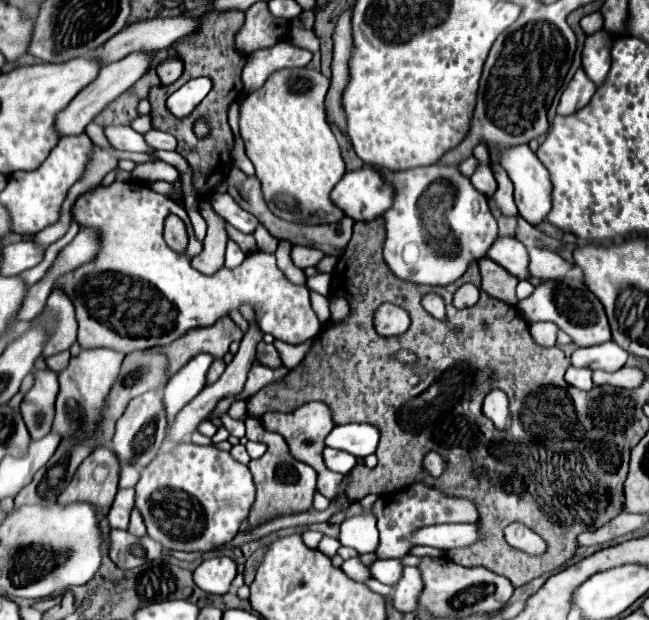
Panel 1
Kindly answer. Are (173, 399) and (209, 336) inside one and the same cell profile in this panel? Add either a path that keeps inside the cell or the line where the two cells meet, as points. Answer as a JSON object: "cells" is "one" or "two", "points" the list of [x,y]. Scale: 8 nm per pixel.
{"cells":"two","points":[[167,380],[171,380],[196,355],[209,353],[213,355],[213,363],[208,369],[206,386]]}

